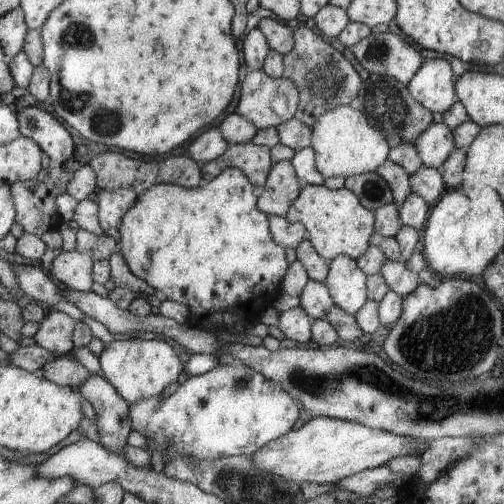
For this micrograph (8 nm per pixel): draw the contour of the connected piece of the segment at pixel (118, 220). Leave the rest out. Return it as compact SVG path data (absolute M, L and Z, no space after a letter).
M128 187L127 189L113 191L99 190L94 198L99 208L97 219L100 226L103 230L108 230L112 226L119 228L128 210L134 206L138 194Z

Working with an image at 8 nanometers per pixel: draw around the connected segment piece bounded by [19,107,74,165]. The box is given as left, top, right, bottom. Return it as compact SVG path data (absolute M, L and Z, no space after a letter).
M26 107L19 112L19 130L47 153L54 164L64 164L74 154L72 136L49 112Z

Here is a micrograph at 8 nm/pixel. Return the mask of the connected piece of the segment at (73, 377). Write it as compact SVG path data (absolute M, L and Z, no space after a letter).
M61 355L50 359L40 370L44 378L62 386L79 386L88 375L89 370L76 359Z

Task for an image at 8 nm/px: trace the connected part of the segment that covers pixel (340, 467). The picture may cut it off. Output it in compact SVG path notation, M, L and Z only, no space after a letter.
M317 416L305 419L300 428L268 442L250 458L262 472L297 482L299 486L303 482L333 485L363 470L388 465L396 456L414 455L414 442L414 437L373 429L364 423Z

